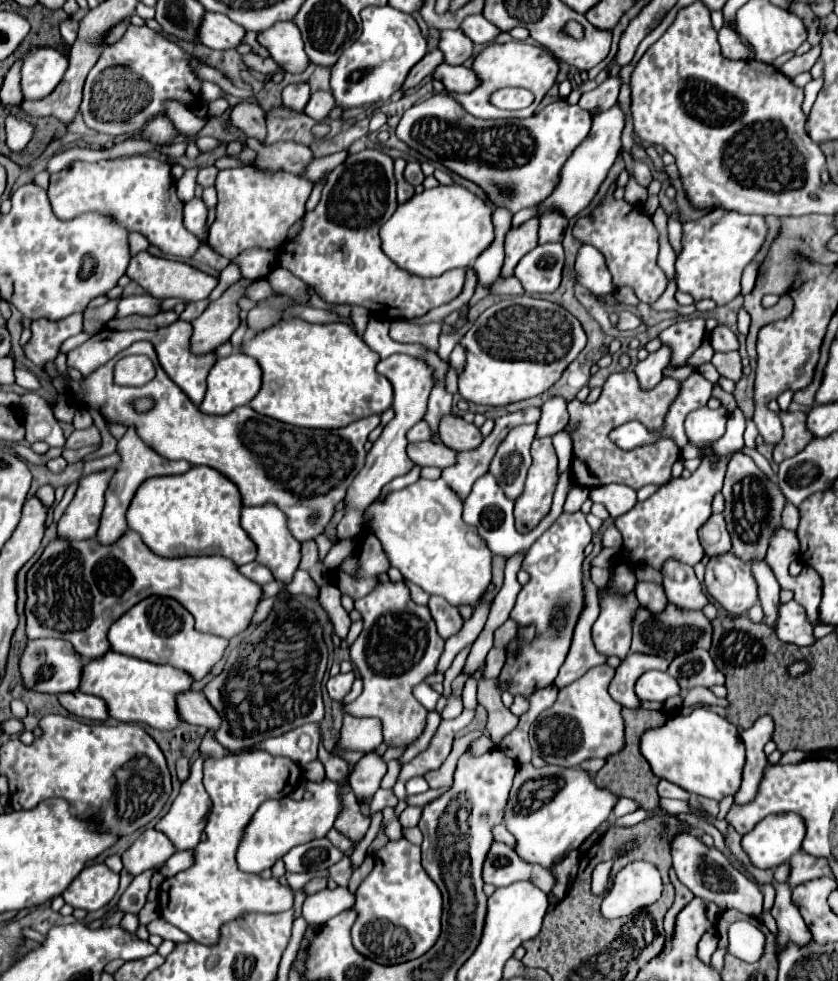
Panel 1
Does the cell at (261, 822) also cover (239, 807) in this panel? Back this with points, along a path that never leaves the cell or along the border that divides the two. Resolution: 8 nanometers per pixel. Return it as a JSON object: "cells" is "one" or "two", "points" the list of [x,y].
{"cells":"two","points":[[261,874],[251,874],[242,871],[238,867],[235,856],[243,830],[262,803],[269,800],[283,799],[288,796]]}

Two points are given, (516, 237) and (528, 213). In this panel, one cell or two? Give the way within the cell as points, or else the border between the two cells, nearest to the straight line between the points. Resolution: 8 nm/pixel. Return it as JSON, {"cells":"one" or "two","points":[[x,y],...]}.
{"cells":"two","points":[[511,227],[519,227],[520,225],[522,225],[522,223],[526,223],[528,219],[538,217]]}

